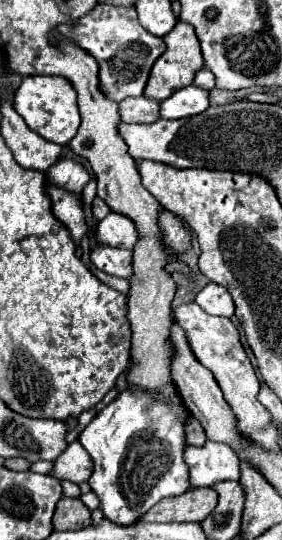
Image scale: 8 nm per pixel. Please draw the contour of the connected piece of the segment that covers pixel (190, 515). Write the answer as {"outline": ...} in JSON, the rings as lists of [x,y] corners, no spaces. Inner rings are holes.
{"outline":[[[211,487],[187,489],[179,497],[167,497],[153,505],[137,523],[171,523],[171,521],[203,521],[217,507],[217,493]]]}

